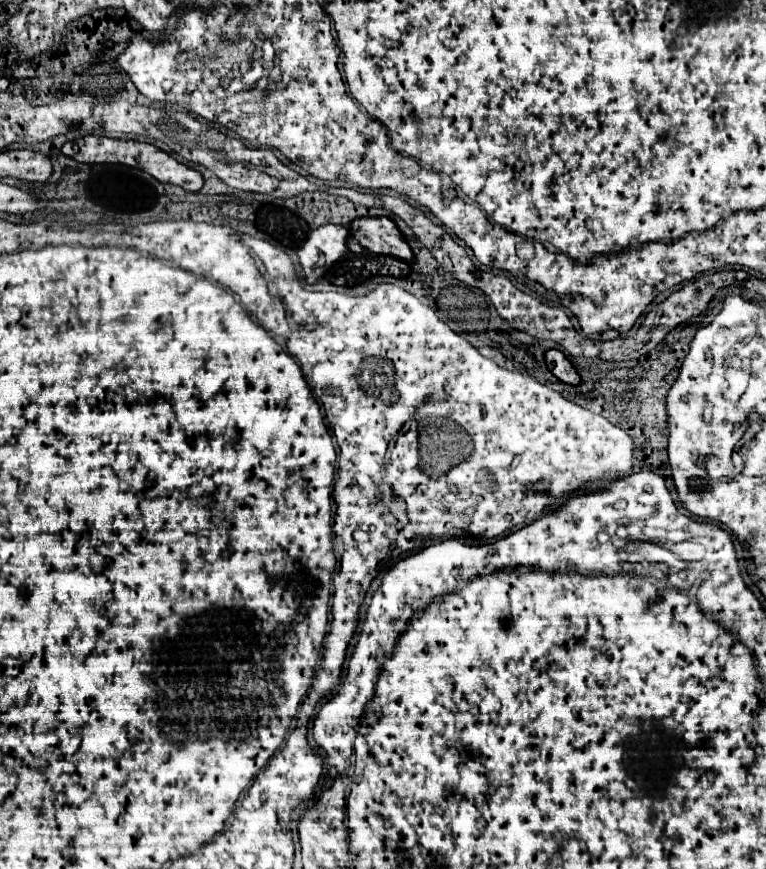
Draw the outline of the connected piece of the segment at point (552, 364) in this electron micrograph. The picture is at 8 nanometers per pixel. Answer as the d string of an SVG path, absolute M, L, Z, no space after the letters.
M547 350L547 352L545 352L545 360L547 360L549 370L551 370L561 382L567 382L567 384L573 384L573 386L577 386L577 384L581 382L577 370L575 370L573 364L563 356L563 352L559 352L559 350Z

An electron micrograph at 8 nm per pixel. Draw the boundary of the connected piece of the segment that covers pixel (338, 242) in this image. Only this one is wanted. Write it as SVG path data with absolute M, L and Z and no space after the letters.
M337 224L319 226L307 234L297 250L297 256L303 268L303 276L309 284L319 280L329 266L333 266L347 254L345 238L347 228Z

